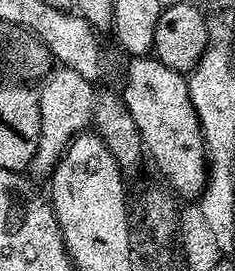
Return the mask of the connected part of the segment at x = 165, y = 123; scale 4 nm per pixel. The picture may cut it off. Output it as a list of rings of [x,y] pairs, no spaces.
[[[137,56],[130,62],[133,63],[125,70],[125,87],[119,90],[119,96],[139,128],[144,153],[153,157],[162,176],[170,182],[168,185],[174,195],[200,199],[207,177],[205,137],[199,116],[191,104],[186,75],[167,68],[167,64],[155,56]]]

